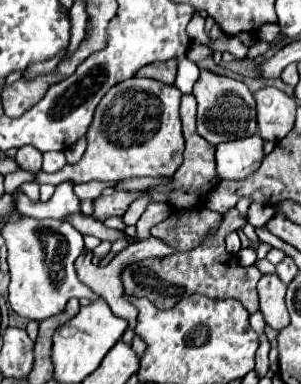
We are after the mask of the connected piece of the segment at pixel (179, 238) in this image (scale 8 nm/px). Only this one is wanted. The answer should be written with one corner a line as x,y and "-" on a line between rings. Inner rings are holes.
207,208
173,212
167,220
153,226
150,233
153,237
167,242
167,246
177,252
191,252
197,248
203,238
215,234
223,222
223,214
211,212

